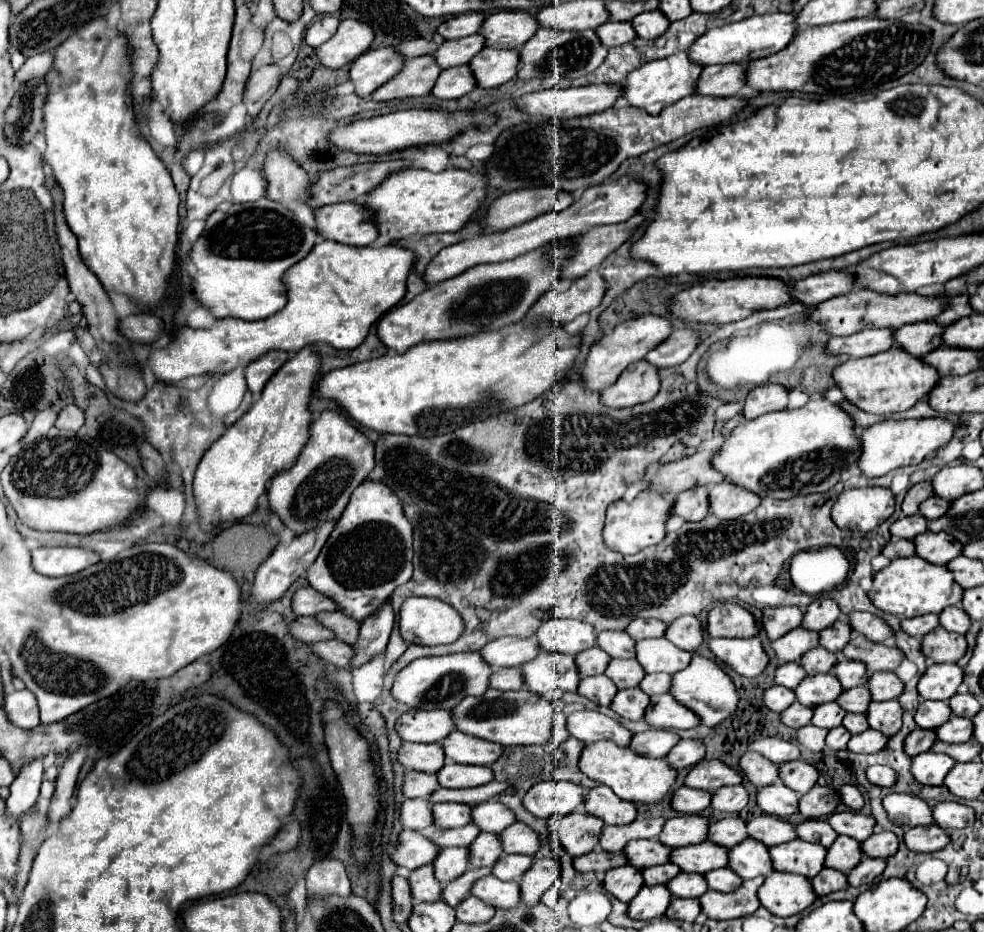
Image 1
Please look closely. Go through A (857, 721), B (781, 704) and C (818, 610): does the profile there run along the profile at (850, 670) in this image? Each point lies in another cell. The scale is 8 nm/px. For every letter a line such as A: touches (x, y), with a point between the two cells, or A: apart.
A: apart
B: apart
C: apart

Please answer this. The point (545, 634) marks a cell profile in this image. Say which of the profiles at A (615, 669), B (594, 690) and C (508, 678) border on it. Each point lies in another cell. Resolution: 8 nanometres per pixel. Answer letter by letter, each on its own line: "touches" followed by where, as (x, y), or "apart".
A: apart
B: apart
C: apart

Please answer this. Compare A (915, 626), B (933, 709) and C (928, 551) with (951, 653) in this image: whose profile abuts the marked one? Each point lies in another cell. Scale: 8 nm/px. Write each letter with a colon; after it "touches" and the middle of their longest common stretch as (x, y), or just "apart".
A: touches (928, 632)
B: apart
C: apart

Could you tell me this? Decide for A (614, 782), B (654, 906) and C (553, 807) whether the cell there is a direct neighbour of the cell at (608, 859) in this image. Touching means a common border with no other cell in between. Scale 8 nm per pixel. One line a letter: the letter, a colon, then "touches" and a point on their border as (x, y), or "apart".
A: apart
B: apart
C: apart

